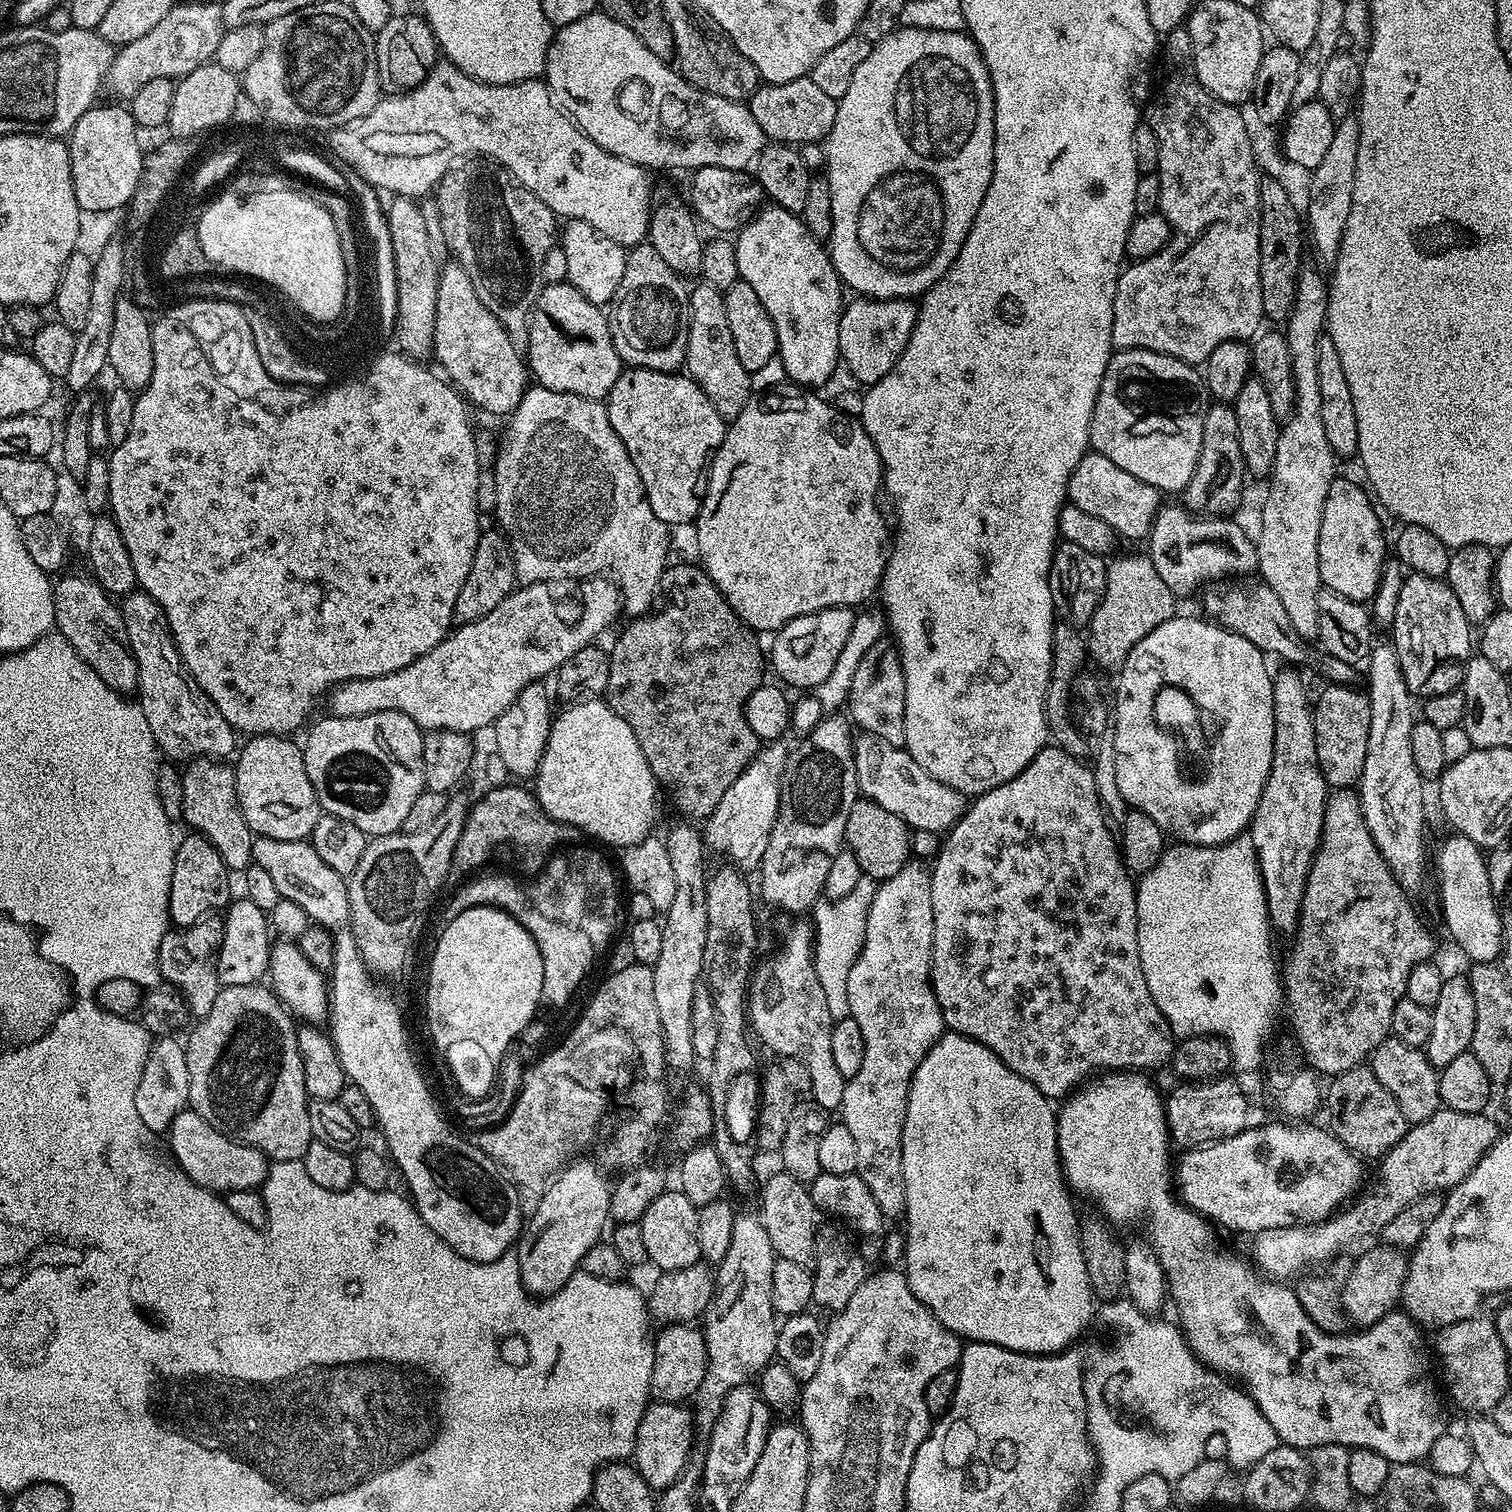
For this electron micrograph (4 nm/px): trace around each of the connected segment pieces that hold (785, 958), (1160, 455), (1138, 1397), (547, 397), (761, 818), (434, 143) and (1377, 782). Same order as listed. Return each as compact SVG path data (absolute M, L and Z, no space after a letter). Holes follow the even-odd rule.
M796 918L793 920L796 921L794 921L793 924L784 932L784 941L781 942L780 949L778 949L769 960L764 961L762 964L760 962L751 973L750 991L747 994L747 1015L750 1017L751 1027L753 1029L756 1027L756 1032L760 1035L761 1040L768 1046L770 1051L776 1052L775 1055L777 1057L793 1056L802 1062L806 1062L806 1066L810 1070L810 1086L812 1087L810 1093L811 1099L815 1100L818 1106L822 1106L826 1110L836 1110L839 1109L840 1103L842 1102L846 1077L840 1073L838 1066L834 1066L834 1057L832 1051L830 1051L830 1034L832 1033L832 1025L834 1021L830 1014L830 1006L826 1006L826 993L822 990L822 982L818 982L818 970L814 970L814 958L812 957L814 925L811 919L808 918Z
M1141 348L1116 350L1108 359L1106 374L1094 402L1088 443L1091 451L1110 458L1110 462L1134 474L1134 478L1150 482L1150 486L1160 493L1180 494L1190 478L1194 478L1194 466L1198 466L1198 454L1202 450L1202 422L1209 403L1208 387L1204 385L1203 375L1193 365Z
M1129 1298L1111 1299L1099 1305L1098 1320L1102 1322L1100 1324L1105 1329L1120 1329L1124 1333L1124 1344L1120 1344L1120 1348L1116 1348L1116 1352L1104 1352L1104 1356L1096 1356L1096 1364L1092 1364L1092 1372L1088 1372L1088 1420L1092 1420L1092 1436L1096 1436L1096 1448L1100 1448L1100 1465L1098 1467L1104 1472L1136 1472L1139 1464L1143 1463L1144 1473L1160 1474L1162 1478L1175 1482L1206 1459L1204 1454L1206 1438L1210 1438L1210 1434L1219 1432L1226 1438L1228 1447L1226 1460L1232 1468L1234 1466L1241 1470L1247 1470L1262 1458L1266 1458L1266 1454L1270 1454L1270 1450L1278 1447L1276 1431L1274 1426L1270 1426L1270 1422L1266 1422L1266 1414L1262 1414L1262 1410L1258 1410L1258 1406L1249 1398L1239 1383L1233 1382L1229 1377L1203 1364L1192 1351L1192 1347L1188 1345L1183 1331L1173 1321L1172 1325L1168 1320L1155 1320L1156 1318L1155 1315L1143 1312ZM1148 1420L1152 1420L1152 1424L1155 1424L1154 1430L1148 1428Z
M532 386L508 422L508 433L504 441L499 441L494 459L496 520L512 548L517 581L524 584L552 580L579 582L608 570L604 568L613 568L622 589L623 611L629 612L632 618L645 615L653 607L652 595L661 587L669 563L670 528L650 510L638 466L634 466L626 446L622 446L622 438L610 426L607 403Z
M781 738L765 743L760 751L756 753L756 757L748 763L746 770L742 770L742 774L738 774L738 778L734 778L734 782L730 782L730 790L726 790L726 794L722 794L722 798L711 816L703 821L702 835L705 845L711 851L713 848L714 851L729 856L732 859L729 861L741 870L747 870L747 868L759 869L762 854L766 854L766 846L770 842L770 830L774 826L778 812L780 777L790 751L790 744L787 744L786 741L787 739Z
M447 62L437 63L429 74L417 88L412 91L403 93L398 96L388 96L382 98L374 106L374 110L370 110L370 114L366 114L362 118L354 118L350 122L346 122L341 128L331 129L332 136L332 152L337 156L335 159L341 165L349 164L354 168L355 173L360 175L364 181L371 184L376 190L392 191L392 194L399 196L410 196L413 198L421 198L433 191L436 185L440 183L440 179L448 173L449 168L457 163L456 156L460 156L463 152L481 152L481 157L491 158L501 168L505 168L511 176L514 177L519 184L526 186L526 190L530 190L538 198L542 198L542 202L546 202L546 206L550 206L550 210L557 218L563 218L565 221L585 220L590 222L590 226L594 226L594 230L598 230L602 234L606 234L610 238L614 238L614 242L625 246L645 243L648 234L648 224L651 222L651 216L654 209L654 201L652 202L652 180L649 169L643 168L640 164L630 162L626 158L618 158L614 154L610 154L606 150L602 150L602 146L598 146L592 141L588 135L579 128L572 117L565 114L558 107L552 98L551 92L548 91L547 83L543 79L524 80L520 84L484 84L480 80L475 80L464 75L462 70L458 70L452 64ZM412 136L425 136L425 140L416 141Z
M1378 643L1366 660L1370 702L1370 742L1366 742L1366 766L1358 785L1358 795L1366 826L1394 878L1406 890L1424 884L1424 787L1425 781L1414 766L1410 751L1412 691L1406 686L1400 659L1391 643Z

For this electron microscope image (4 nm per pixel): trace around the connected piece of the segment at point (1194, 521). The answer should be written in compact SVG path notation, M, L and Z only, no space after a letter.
M1165 503L1156 513L1152 529L1146 537L1146 555L1154 562L1154 570L1158 570L1162 582L1170 586L1172 593L1177 598L1192 596L1201 591L1205 586L1213 582L1224 582L1229 578L1244 578L1257 571L1256 567L1256 540L1244 533L1240 524L1235 524L1232 518L1222 516L1198 516L1195 512L1189 512L1179 503Z

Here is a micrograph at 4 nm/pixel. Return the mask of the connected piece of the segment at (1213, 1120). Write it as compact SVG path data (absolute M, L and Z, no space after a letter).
M1229 1078L1180 1082L1166 1096L1167 1135L1183 1146L1203 1146L1225 1140L1249 1127L1248 1100L1244 1092Z

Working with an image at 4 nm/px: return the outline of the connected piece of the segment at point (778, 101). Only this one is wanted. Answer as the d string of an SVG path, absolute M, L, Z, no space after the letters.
M811 75L798 78L794 82L781 84L761 83L756 93L746 101L754 122L762 126L765 137L777 144L801 146L812 144L815 140L823 141L834 126L837 100L829 98L815 82Z

